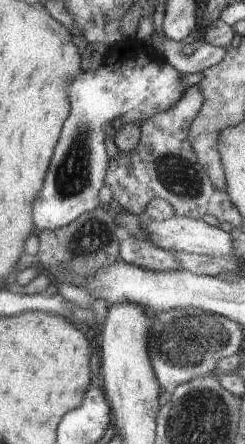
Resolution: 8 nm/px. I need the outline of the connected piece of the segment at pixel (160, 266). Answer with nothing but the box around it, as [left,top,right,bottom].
[120,236,180,271]

